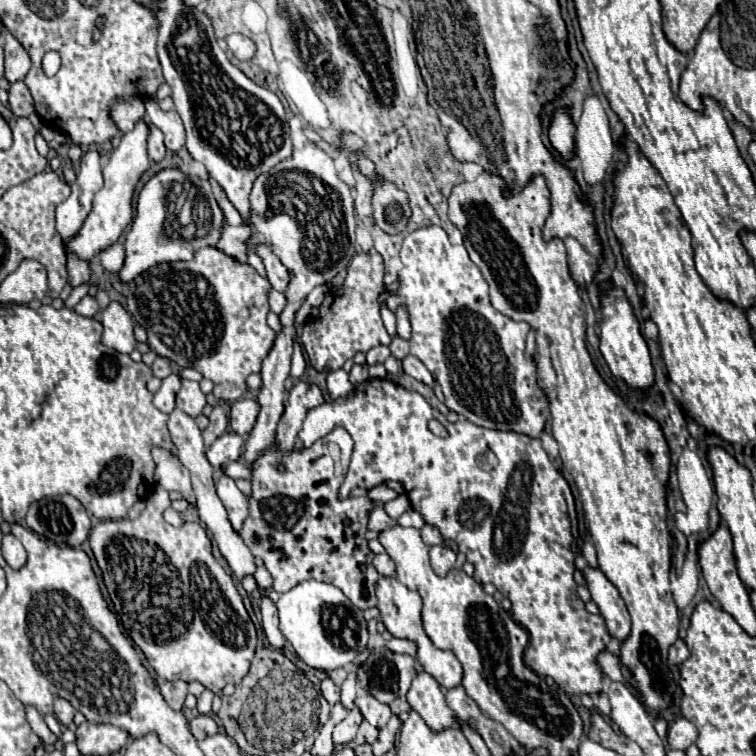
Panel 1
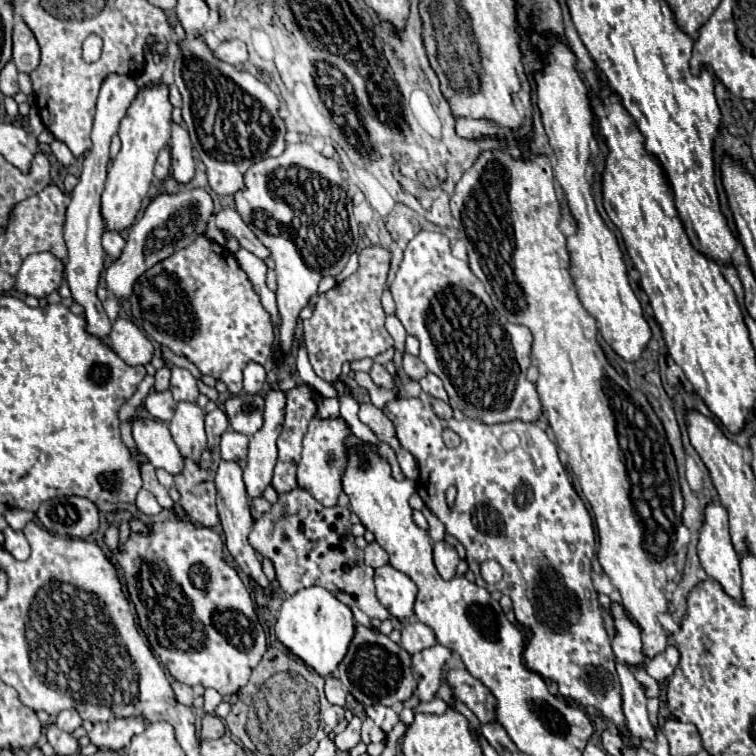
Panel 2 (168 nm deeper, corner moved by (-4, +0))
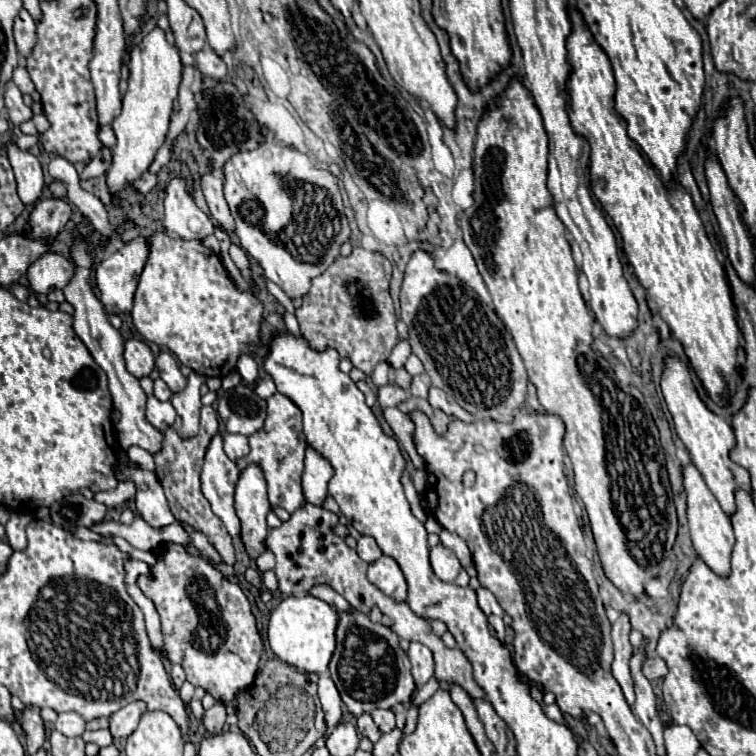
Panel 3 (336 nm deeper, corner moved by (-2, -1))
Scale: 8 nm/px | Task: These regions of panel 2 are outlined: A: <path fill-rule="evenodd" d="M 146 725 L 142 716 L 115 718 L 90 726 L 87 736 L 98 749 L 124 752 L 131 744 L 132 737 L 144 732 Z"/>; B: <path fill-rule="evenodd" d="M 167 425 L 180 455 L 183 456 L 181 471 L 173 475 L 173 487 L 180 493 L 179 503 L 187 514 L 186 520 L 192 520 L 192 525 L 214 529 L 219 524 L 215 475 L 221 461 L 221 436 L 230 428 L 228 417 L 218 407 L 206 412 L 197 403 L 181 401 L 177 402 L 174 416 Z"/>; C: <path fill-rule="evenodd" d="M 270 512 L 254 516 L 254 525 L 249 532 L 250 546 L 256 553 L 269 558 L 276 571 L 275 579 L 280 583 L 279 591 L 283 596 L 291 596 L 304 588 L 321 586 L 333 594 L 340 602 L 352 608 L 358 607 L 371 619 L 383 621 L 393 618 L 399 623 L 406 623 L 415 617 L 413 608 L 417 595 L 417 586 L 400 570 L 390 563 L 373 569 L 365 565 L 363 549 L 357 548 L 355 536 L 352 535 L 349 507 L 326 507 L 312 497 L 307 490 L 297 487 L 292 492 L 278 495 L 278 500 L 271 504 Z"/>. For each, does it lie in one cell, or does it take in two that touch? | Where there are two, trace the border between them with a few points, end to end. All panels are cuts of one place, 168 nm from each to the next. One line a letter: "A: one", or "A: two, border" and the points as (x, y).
A: one
B: two, border (206, 412), (204, 414), (206, 442), (199, 459), (193, 460), (187, 456), (183, 457)
C: two, border (374, 569), (373, 584), (375, 596), (389, 611), (391, 616)

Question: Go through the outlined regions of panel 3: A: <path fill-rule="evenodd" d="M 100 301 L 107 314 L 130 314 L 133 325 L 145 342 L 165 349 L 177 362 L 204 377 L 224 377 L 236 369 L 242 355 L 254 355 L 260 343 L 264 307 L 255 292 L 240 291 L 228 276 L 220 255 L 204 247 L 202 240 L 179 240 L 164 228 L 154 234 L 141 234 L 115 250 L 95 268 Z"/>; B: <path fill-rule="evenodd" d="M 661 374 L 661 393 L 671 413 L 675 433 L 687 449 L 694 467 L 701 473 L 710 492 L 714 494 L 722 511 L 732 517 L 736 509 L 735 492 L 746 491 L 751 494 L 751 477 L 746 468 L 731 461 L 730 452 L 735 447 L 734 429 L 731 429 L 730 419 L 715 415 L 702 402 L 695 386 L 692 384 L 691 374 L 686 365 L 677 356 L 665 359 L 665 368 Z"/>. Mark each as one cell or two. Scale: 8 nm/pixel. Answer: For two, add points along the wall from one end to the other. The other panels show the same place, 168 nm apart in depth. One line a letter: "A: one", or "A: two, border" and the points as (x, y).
A: two, border (148, 236), (149, 254), (137, 278), (130, 313)
B: one

